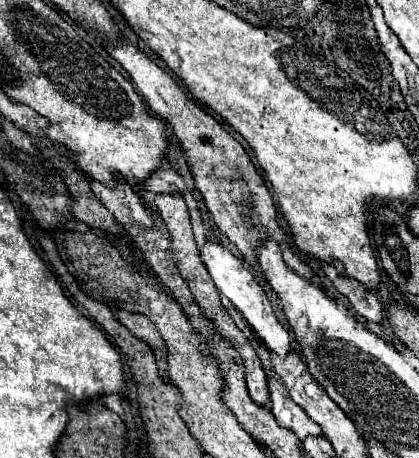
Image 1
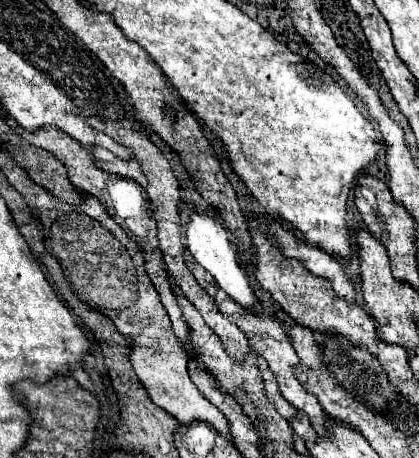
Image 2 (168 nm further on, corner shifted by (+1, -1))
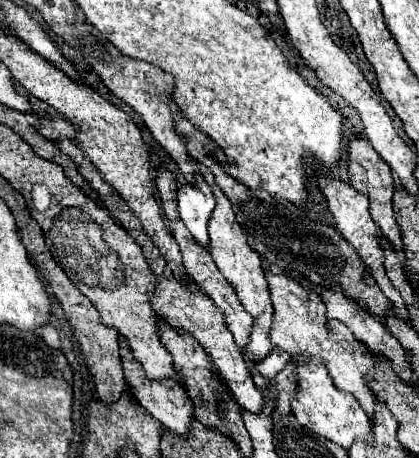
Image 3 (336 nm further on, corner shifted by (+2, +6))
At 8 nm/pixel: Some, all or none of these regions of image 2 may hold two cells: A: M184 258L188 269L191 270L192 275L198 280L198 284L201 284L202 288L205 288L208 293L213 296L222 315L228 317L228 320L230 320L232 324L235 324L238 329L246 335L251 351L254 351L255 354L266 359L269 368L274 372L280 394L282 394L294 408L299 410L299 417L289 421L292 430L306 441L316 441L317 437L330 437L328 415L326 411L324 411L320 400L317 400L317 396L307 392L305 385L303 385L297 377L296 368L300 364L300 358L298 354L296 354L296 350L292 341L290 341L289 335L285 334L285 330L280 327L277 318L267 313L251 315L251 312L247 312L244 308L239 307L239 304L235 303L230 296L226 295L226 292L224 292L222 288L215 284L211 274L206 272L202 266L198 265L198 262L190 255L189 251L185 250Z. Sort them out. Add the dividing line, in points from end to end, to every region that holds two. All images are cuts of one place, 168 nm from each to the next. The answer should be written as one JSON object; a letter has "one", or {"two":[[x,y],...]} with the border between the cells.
{"A":{"two":[[299,411],[301,410],[306,415],[311,427],[318,436]]}}

